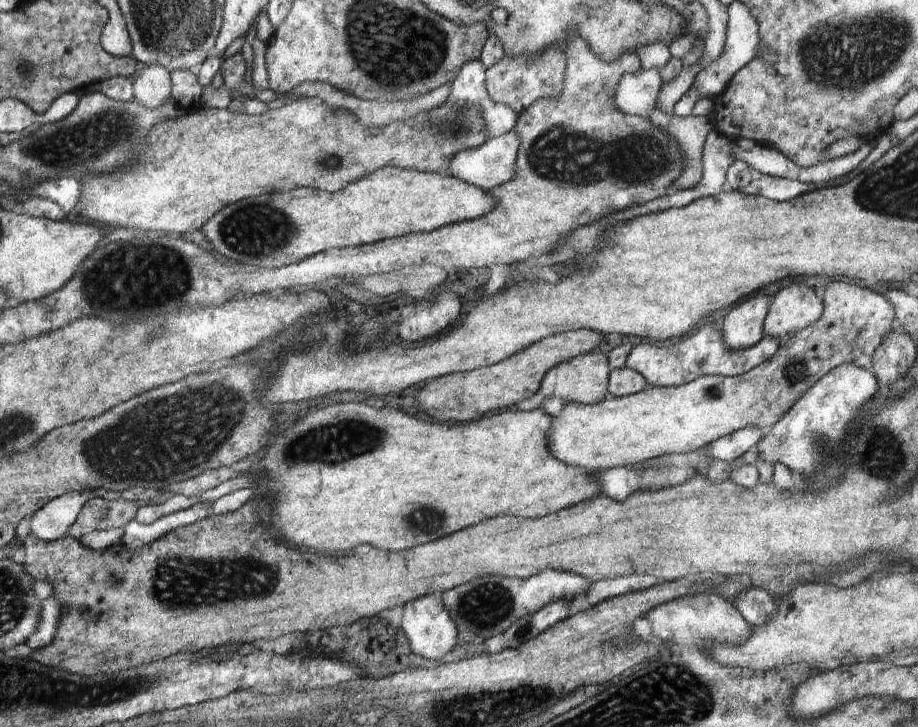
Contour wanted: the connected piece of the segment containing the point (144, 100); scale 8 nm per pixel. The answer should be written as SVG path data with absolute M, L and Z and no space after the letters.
M156 64L144 65L138 76L133 76L134 96L144 108L162 106L166 98L171 98L171 72Z

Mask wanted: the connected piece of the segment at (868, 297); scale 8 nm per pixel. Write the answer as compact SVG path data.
M830 282L821 290L823 313L814 324L806 326L782 342L772 358L765 360L750 372L735 377L706 375L692 382L671 387L652 387L633 395L623 397L607 396L598 404L583 405L568 402L564 410L552 417L550 452L564 464L582 466L589 470L608 470L614 467L628 467L656 457L670 454L686 454L698 451L718 438L737 430L752 426L768 431L783 417L797 400L804 396L818 380L830 370L842 364L856 364L858 368L869 369L872 356L880 342L892 332L895 310L884 295L848 282Z

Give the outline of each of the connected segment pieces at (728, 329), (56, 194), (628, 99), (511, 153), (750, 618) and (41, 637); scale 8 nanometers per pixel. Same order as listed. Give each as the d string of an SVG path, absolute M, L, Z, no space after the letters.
M762 293L751 295L736 304L719 327L724 346L730 350L746 350L764 338L763 324L768 314L768 299Z
M62 176L56 180L46 180L34 188L34 194L58 204L67 215L74 211L80 198L80 183L74 176Z
M640 70L638 74L625 74L618 84L614 102L620 112L649 118L656 108L662 86L659 70Z
M514 130L502 134L502 136L490 137L482 146L474 150L464 150L452 156L450 160L450 172L452 176L478 186L482 190L491 191L506 182L510 182L516 176L516 157L520 148L520 138Z
M749 585L749 589L738 594L732 601L738 612L752 627L764 624L776 612L776 598L760 587Z
M54 595L41 600L40 606L42 606L42 610L40 611L38 628L26 641L26 644L33 650L40 650L51 643L59 625L61 614L61 604Z

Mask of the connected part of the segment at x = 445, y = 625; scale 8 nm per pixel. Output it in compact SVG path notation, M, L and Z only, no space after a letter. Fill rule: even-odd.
M428 594L428 596L411 600L403 608L401 627L414 654L421 658L438 661L454 648L458 637L456 624L452 622L448 608L444 606L442 600L438 600L437 595Z

